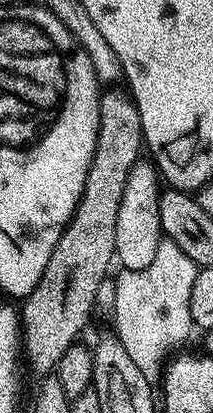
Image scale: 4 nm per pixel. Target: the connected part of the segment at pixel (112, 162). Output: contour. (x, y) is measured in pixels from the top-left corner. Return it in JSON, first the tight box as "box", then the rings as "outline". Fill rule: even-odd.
{"box":[20,87,144,379],"outline":[[[122,87],[107,88],[98,98],[98,139],[82,199],[60,235],[40,283],[20,305],[24,353],[30,356],[38,379],[53,374],[64,351],[81,338],[78,336],[85,331],[94,313],[106,272],[116,261],[116,219],[120,201],[128,175],[144,153],[140,111],[129,92],[118,88]]]}

